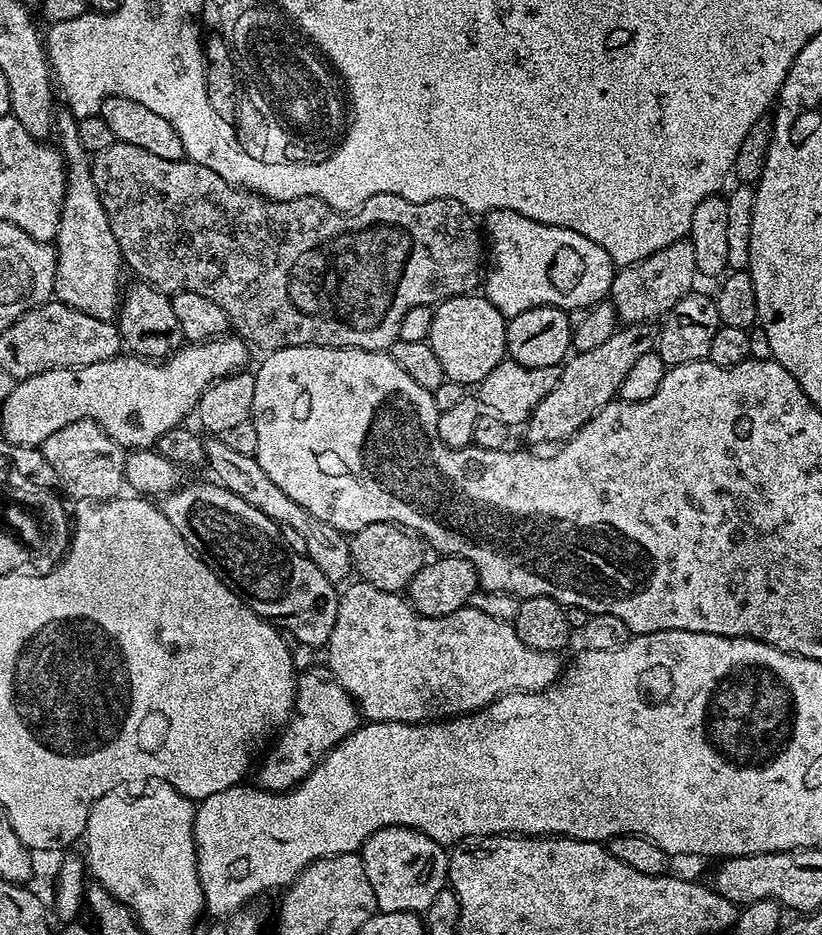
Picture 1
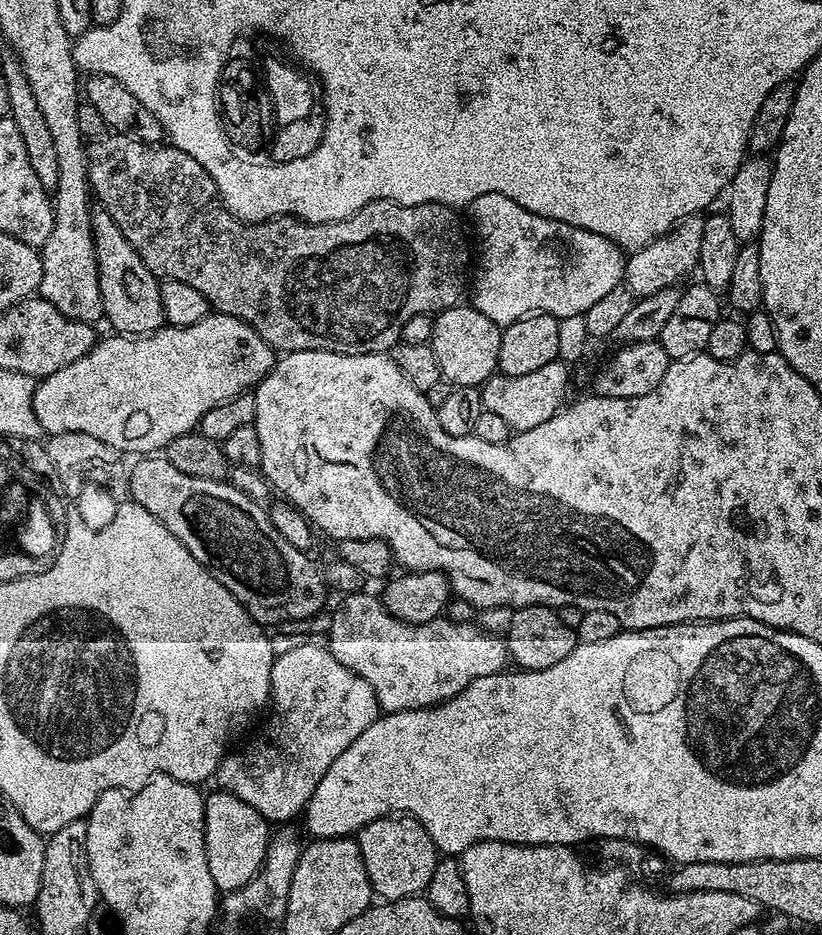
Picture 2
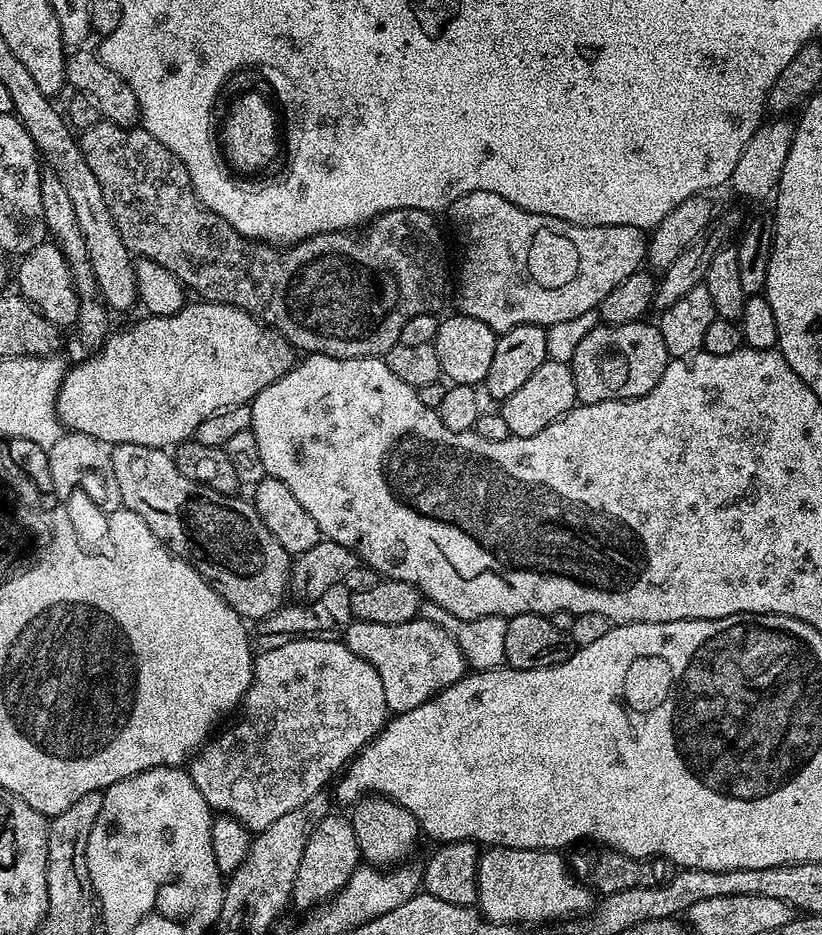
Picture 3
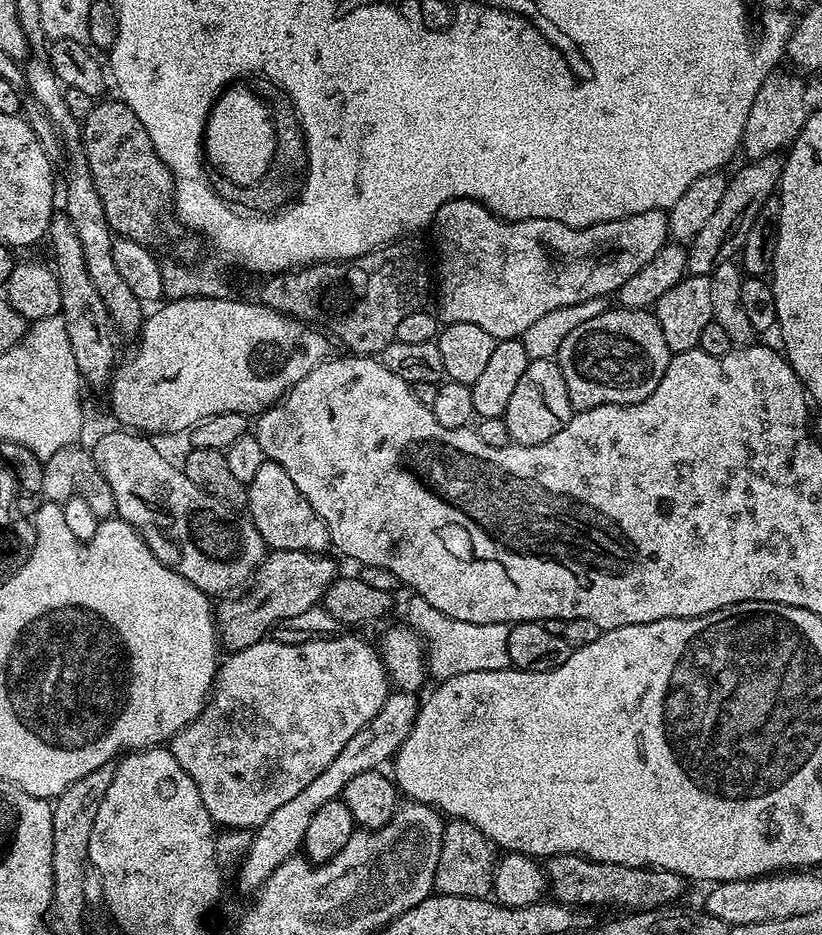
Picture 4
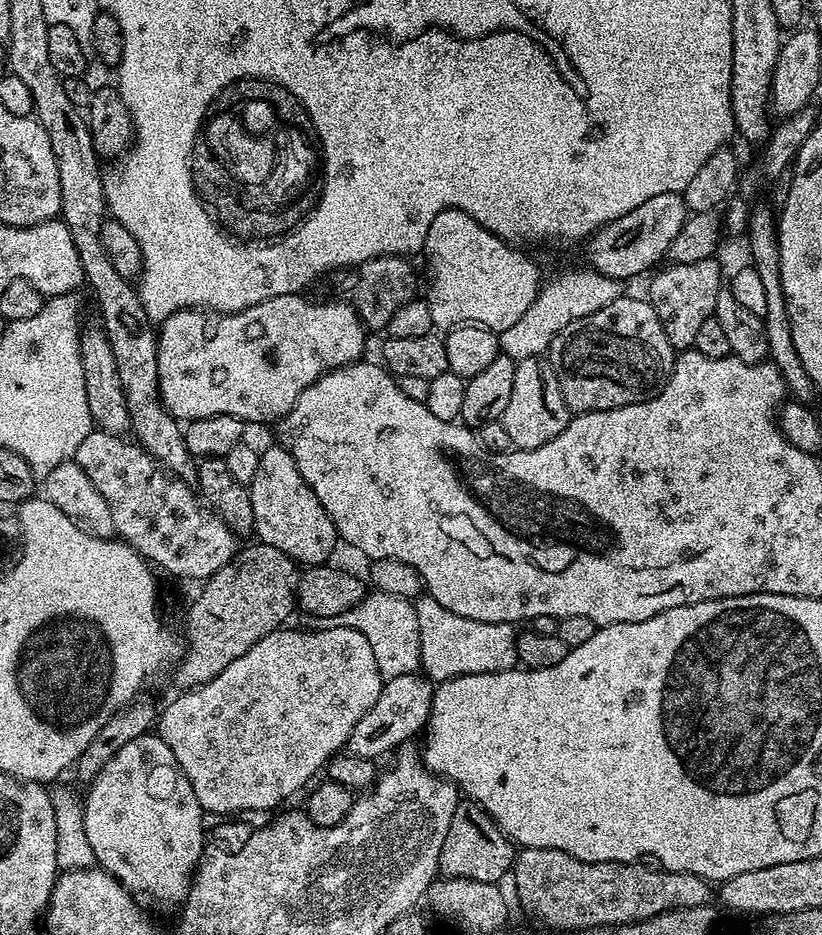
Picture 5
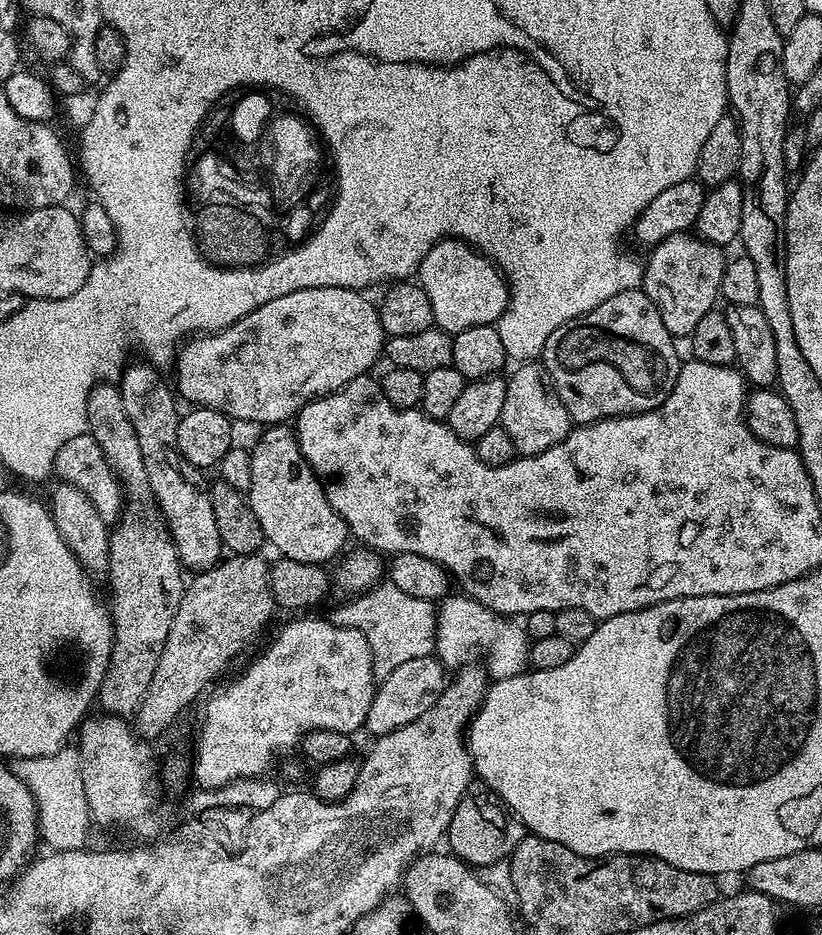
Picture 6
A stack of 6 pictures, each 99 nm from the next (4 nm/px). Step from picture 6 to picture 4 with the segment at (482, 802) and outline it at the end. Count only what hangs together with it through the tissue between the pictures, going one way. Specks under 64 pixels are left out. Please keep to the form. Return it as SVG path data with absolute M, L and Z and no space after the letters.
M449 819L444 825L442 850L438 850L438 870L434 870L434 889L442 896L484 898L492 892L492 875L496 872L497 845L468 820Z

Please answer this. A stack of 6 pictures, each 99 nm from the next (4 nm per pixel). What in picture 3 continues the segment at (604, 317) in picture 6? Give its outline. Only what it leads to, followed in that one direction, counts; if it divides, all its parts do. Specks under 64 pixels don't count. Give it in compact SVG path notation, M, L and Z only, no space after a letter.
M643 319L625 324L600 322L582 338L582 342L578 342L570 367L579 403L633 400L635 396L644 396L658 386L658 378L662 378L670 357L659 327L655 323L644 323Z

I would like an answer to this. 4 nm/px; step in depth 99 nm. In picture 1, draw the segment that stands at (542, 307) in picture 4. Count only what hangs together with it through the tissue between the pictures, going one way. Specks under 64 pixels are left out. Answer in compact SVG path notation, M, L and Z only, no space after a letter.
M499 208L483 217L482 232L486 237L482 292L506 318L538 306L587 310L612 291L610 254L578 230L534 222L514 210Z

